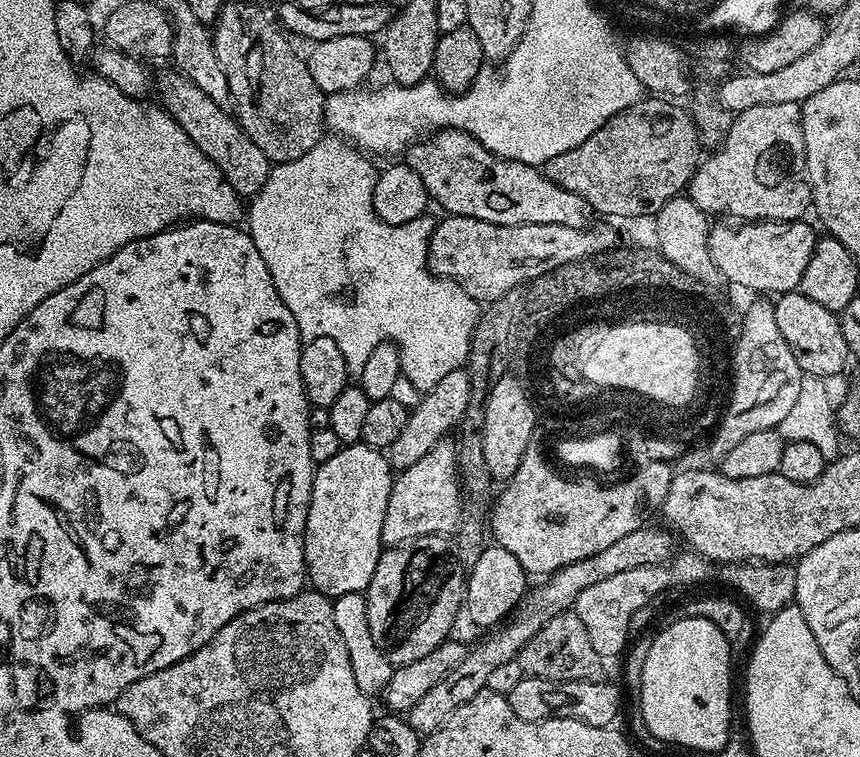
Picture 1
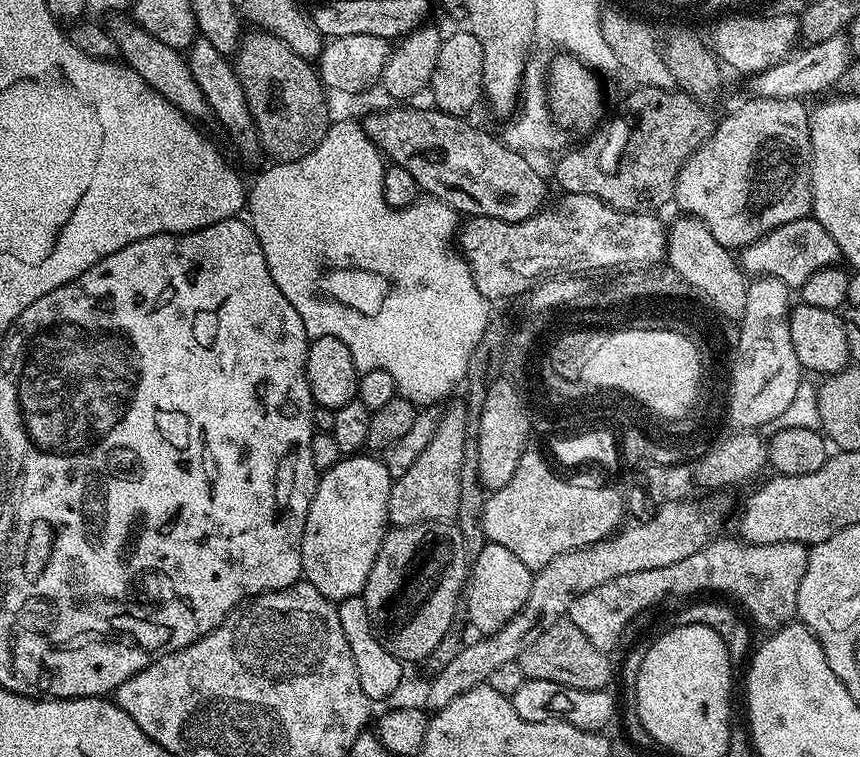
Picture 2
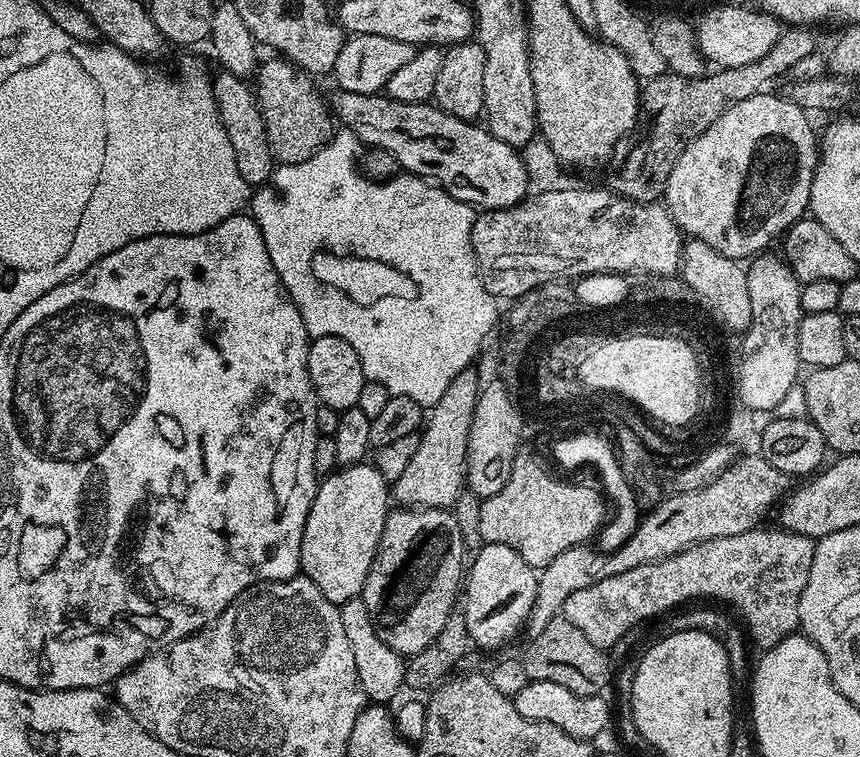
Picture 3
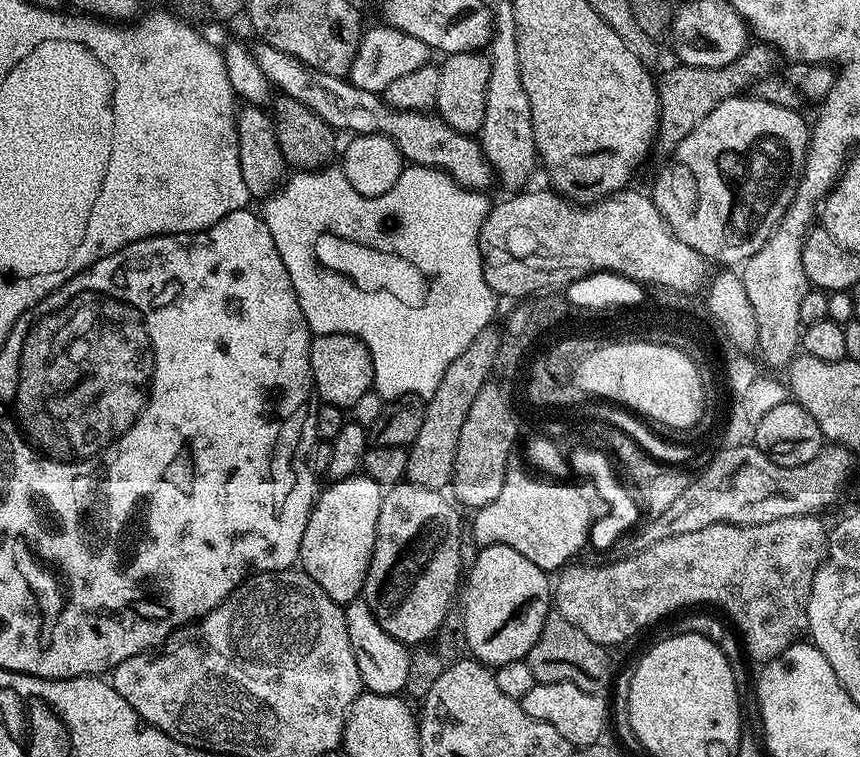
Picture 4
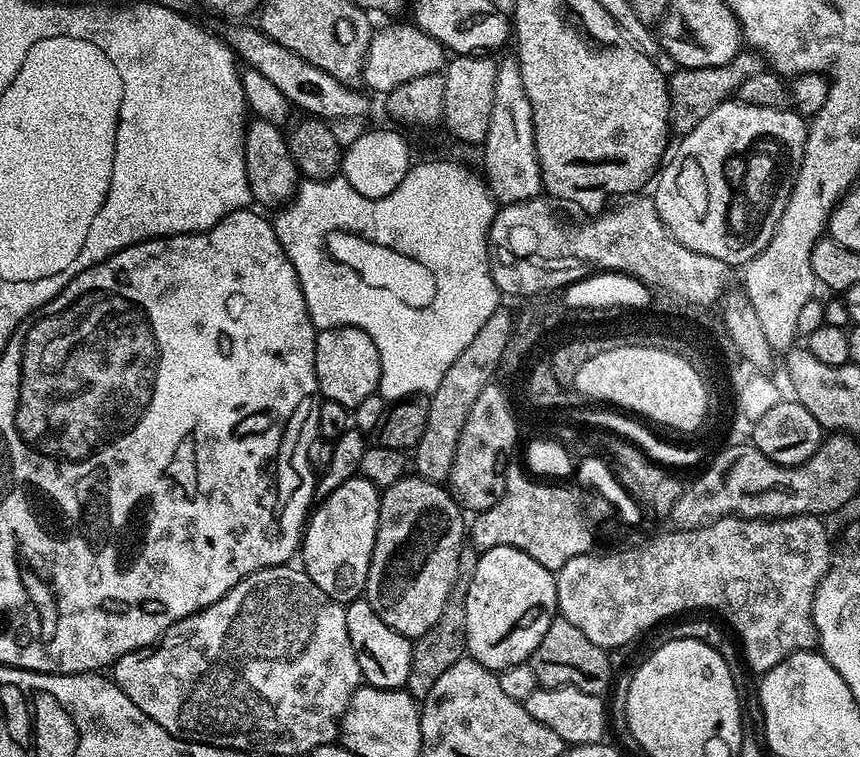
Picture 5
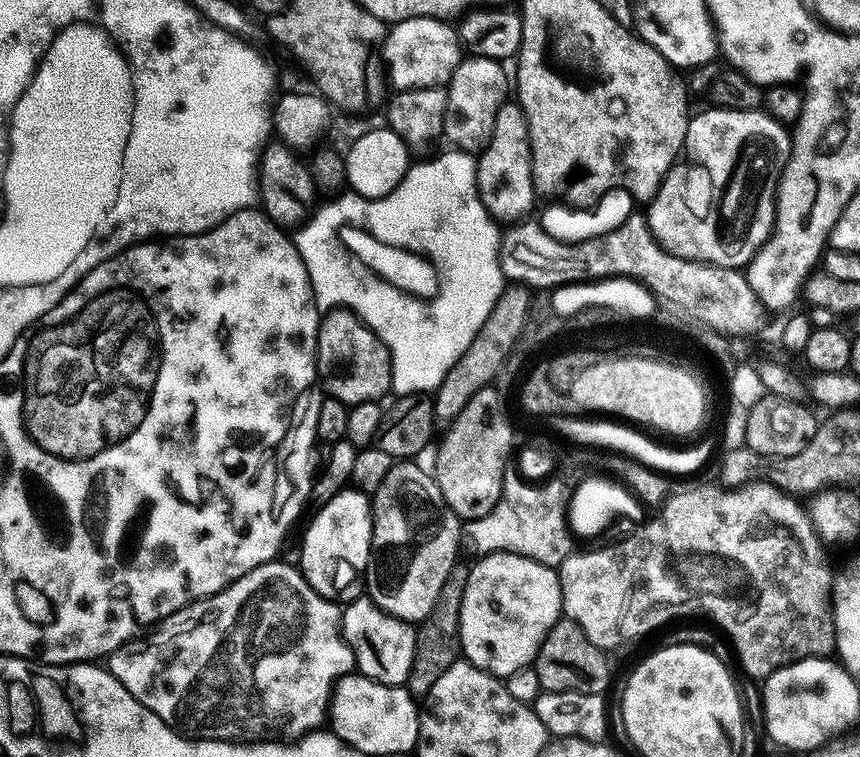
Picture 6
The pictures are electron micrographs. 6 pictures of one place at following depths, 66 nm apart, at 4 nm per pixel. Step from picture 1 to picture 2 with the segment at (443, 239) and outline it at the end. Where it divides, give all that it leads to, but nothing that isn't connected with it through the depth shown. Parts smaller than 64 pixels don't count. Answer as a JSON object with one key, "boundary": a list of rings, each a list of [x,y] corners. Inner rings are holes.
{"boundary":[[[574,192],[563,197],[557,208],[551,206],[536,212],[522,222],[506,222],[498,218],[473,216],[463,221],[458,232],[458,251],[468,263],[478,290],[490,302],[495,301],[496,287],[504,284],[508,276],[524,276],[535,281],[543,272],[559,274],[588,274],[591,268],[616,268],[629,266],[655,266],[665,259],[668,250],[668,230],[659,215],[650,212],[623,212],[614,210],[606,202],[585,192]]]}

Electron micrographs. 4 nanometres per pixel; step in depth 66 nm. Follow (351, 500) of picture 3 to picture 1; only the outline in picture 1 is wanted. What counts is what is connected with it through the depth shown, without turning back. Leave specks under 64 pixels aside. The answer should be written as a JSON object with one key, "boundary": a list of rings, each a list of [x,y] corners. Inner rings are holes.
{"boundary":[[[357,442],[337,447],[337,452],[315,469],[312,497],[304,531],[304,566],[307,579],[315,591],[335,598],[342,594],[367,593],[370,578],[378,566],[382,551],[382,518],[386,518],[386,502],[390,498],[394,469],[381,449]]]}

